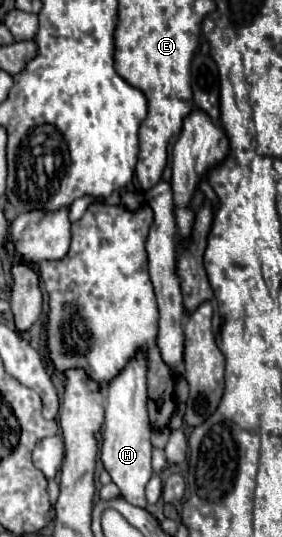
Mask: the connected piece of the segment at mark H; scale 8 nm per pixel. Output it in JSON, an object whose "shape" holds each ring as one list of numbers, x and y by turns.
{"shape":[[140,352,130,364,106,386,106,422,102,434,102,450,100,458,110,474,112,482,120,490,120,498,130,502,132,506,146,508,144,486,152,478,152,430,148,426,148,410,146,410,146,356]]}

